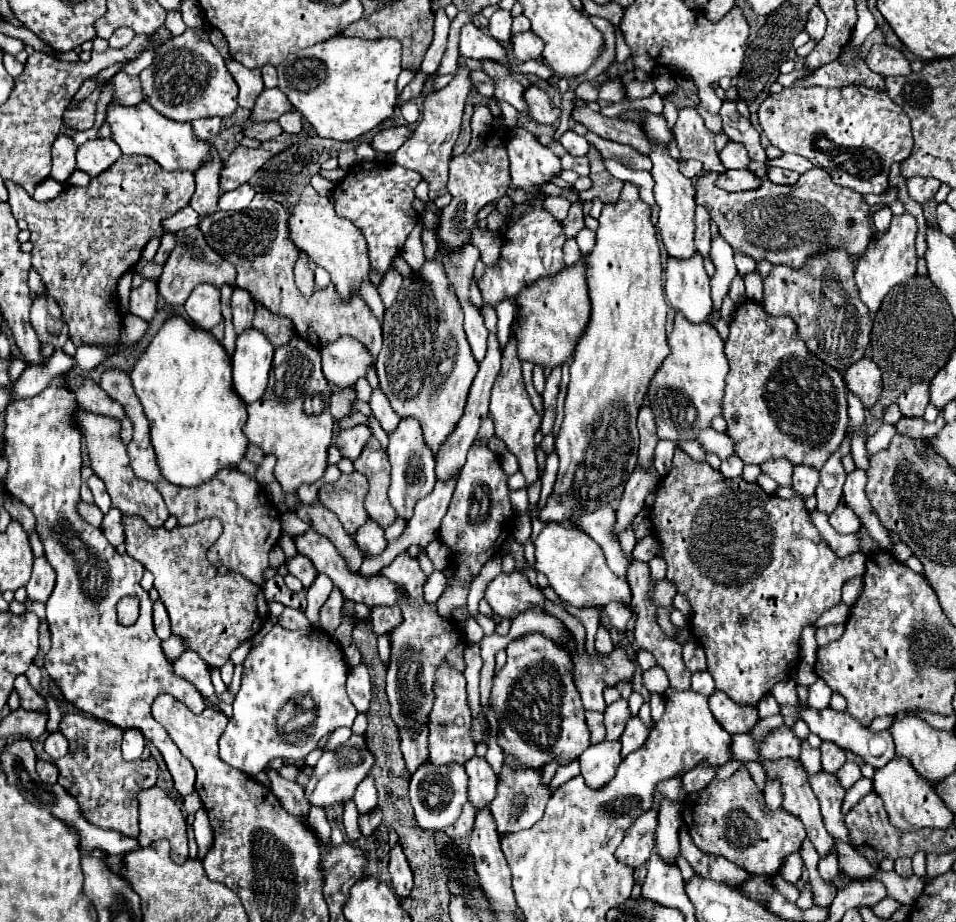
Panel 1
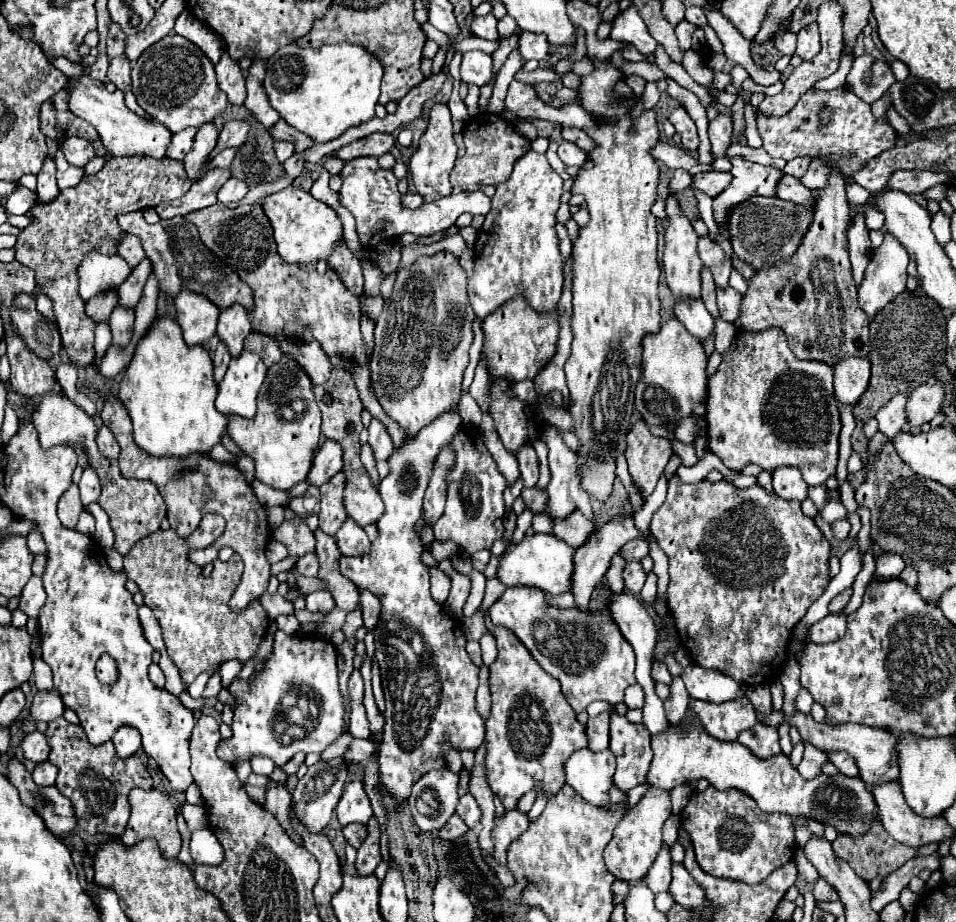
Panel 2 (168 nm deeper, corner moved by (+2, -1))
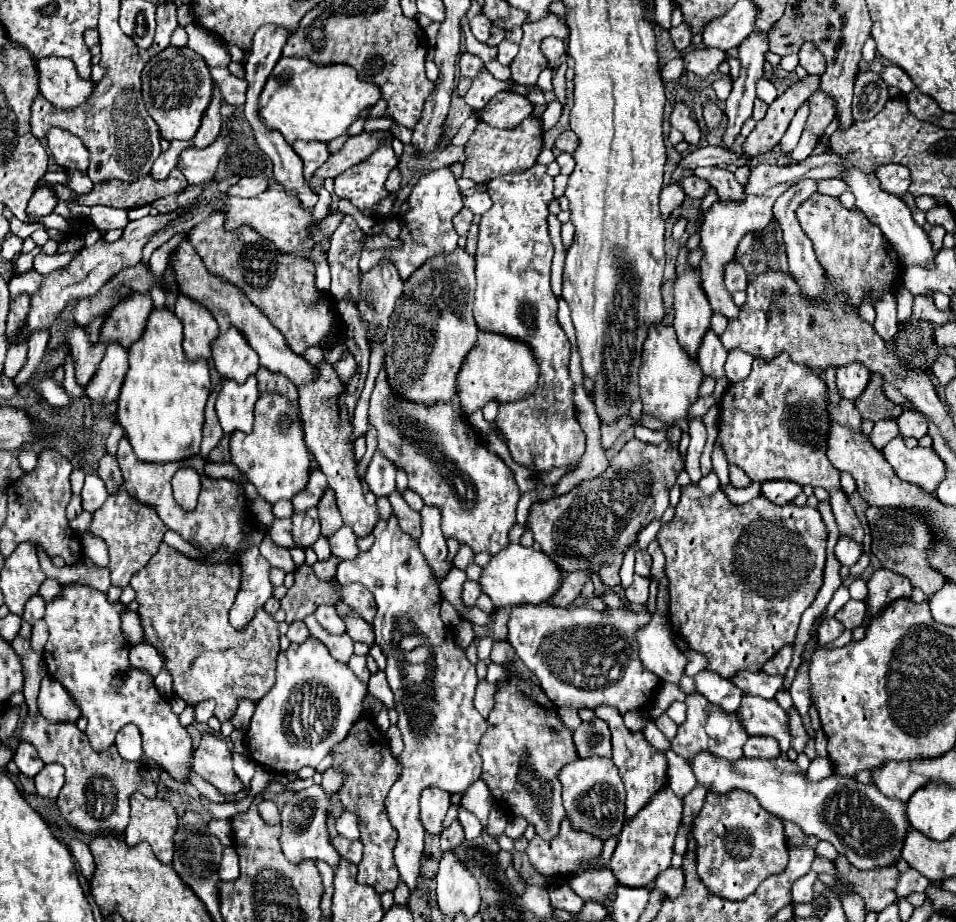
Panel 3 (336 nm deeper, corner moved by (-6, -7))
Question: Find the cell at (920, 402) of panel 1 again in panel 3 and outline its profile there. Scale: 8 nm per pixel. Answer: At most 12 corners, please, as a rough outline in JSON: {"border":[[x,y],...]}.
{"border":[[895,420],[875,422],[869,434],[871,446],[879,450],[897,436]]}

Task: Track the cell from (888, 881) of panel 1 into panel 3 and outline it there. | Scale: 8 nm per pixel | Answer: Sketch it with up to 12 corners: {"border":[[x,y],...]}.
{"border":[[815,872],[795,880],[793,902],[813,900]]}

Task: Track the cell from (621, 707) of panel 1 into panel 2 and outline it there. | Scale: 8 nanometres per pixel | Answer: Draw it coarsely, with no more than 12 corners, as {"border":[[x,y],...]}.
{"border":[[611,710],[589,718],[587,728],[591,750],[609,748]]}

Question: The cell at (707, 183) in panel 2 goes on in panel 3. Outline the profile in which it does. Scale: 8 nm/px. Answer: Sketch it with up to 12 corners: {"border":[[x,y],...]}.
{"border":[[697,176],[681,178],[685,196],[699,198],[709,190],[707,180]]}

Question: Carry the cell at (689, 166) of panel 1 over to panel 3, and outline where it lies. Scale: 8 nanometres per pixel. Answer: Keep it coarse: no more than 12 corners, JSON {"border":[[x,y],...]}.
{"border":[[679,184],[663,188],[659,212],[665,222],[683,202],[685,192]]}

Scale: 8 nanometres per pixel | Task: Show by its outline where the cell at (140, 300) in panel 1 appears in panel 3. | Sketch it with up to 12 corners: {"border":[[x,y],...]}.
{"border":[[109,344],[85,394],[97,404],[119,396],[127,350]]}

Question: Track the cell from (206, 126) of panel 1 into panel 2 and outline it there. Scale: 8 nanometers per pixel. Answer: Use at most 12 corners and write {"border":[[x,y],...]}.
{"border":[[197,128],[175,134],[167,156],[183,160],[193,146]]}

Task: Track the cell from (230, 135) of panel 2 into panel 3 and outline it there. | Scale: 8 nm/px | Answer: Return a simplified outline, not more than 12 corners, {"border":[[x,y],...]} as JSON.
{"border":[[219,136],[207,148],[187,148],[179,170],[189,184],[215,176],[231,138]]}

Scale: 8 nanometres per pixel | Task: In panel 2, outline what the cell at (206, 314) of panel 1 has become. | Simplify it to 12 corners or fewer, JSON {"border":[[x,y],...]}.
{"border":[[203,294],[175,298],[177,322],[189,346],[215,334],[221,310]]}

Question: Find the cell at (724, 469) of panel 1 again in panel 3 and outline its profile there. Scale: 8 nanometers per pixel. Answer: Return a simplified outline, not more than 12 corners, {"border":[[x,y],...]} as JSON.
{"border":[[715,472],[701,478],[699,488],[705,494],[719,490],[719,478]]}

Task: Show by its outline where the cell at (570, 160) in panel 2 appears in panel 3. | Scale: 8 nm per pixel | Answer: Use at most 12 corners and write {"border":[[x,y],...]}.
{"border":[[559,154],[555,160],[559,172],[569,176],[575,168],[571,154]]}

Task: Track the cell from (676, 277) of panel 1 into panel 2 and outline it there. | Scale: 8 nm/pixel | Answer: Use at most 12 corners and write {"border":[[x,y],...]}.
{"border":[[701,298],[675,302],[675,318],[699,340],[713,332]]}

